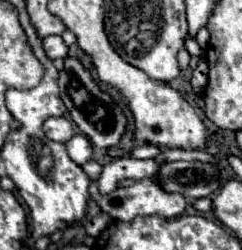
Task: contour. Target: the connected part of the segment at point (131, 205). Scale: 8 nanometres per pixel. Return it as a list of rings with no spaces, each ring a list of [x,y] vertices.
[[[142,179],[130,187],[118,187],[110,195],[100,195],[97,183],[89,187],[91,197],[100,205],[104,213],[118,221],[134,221],[136,217],[158,215],[158,217],[178,217],[184,213],[188,201],[178,197],[178,193],[162,193],[160,185],[154,185],[154,179]]]

